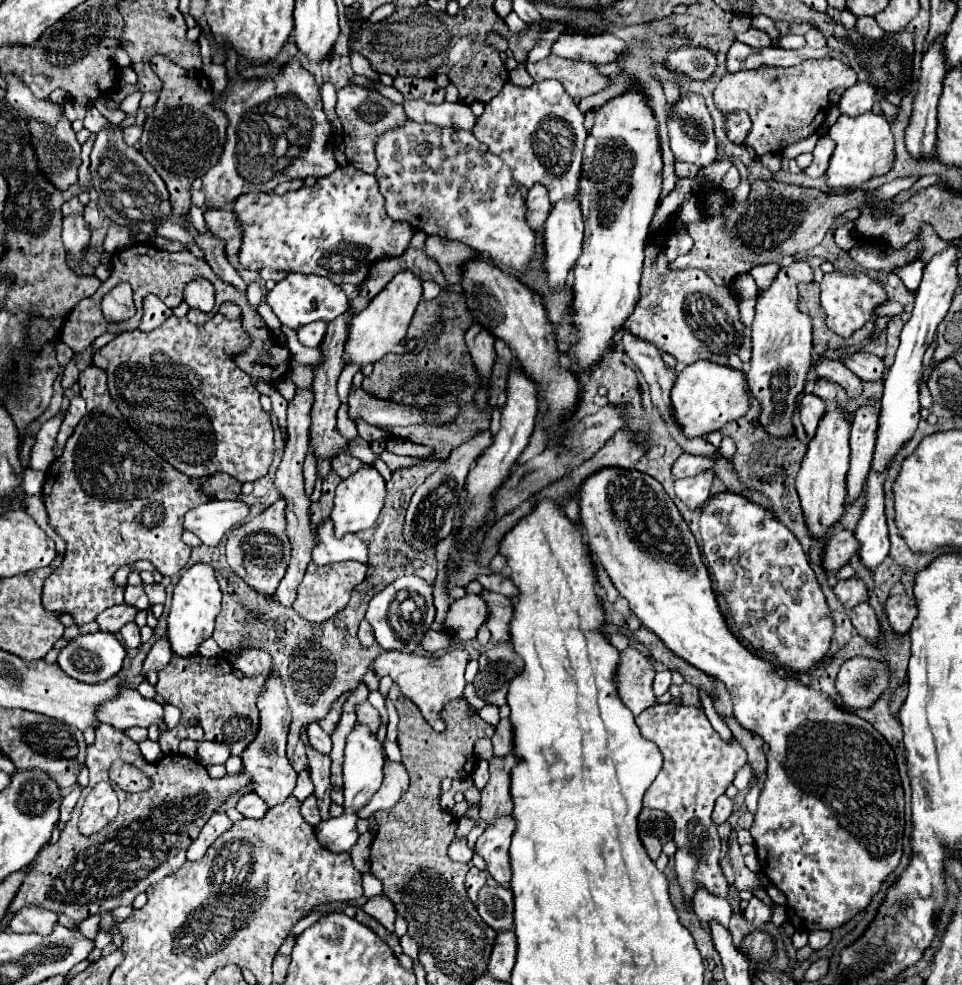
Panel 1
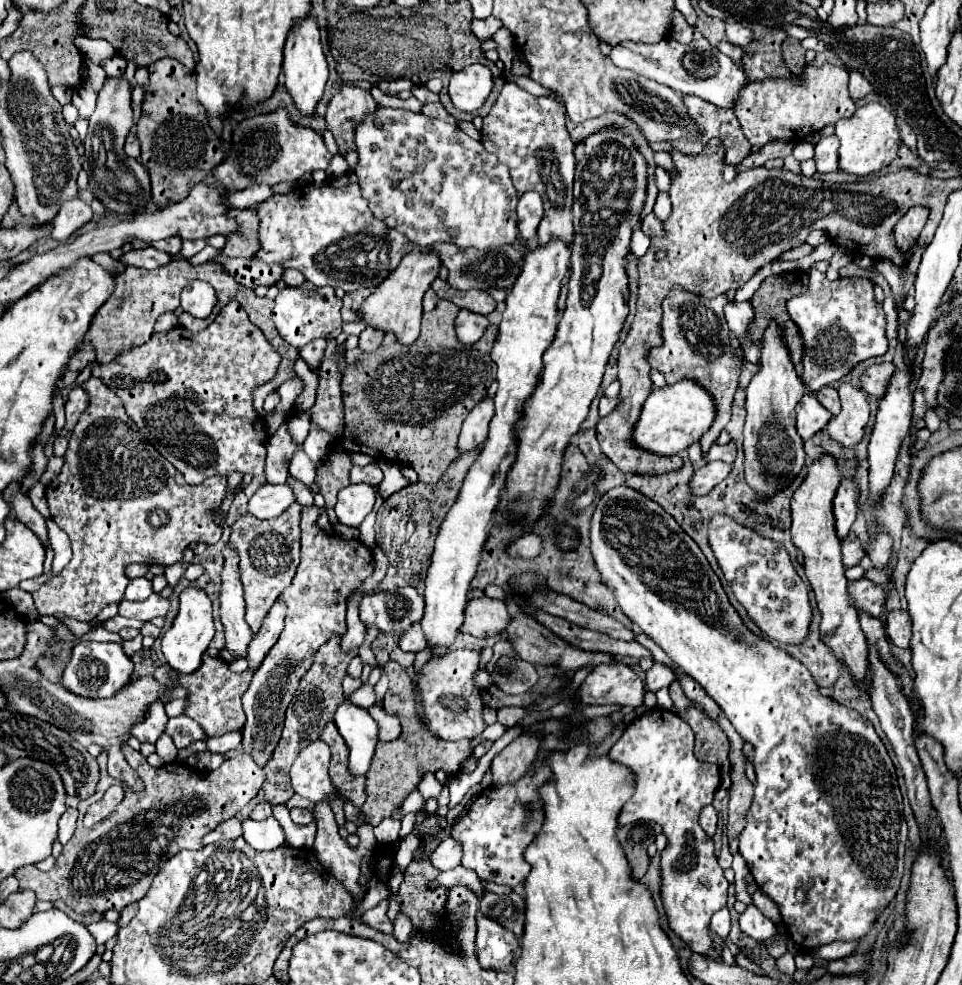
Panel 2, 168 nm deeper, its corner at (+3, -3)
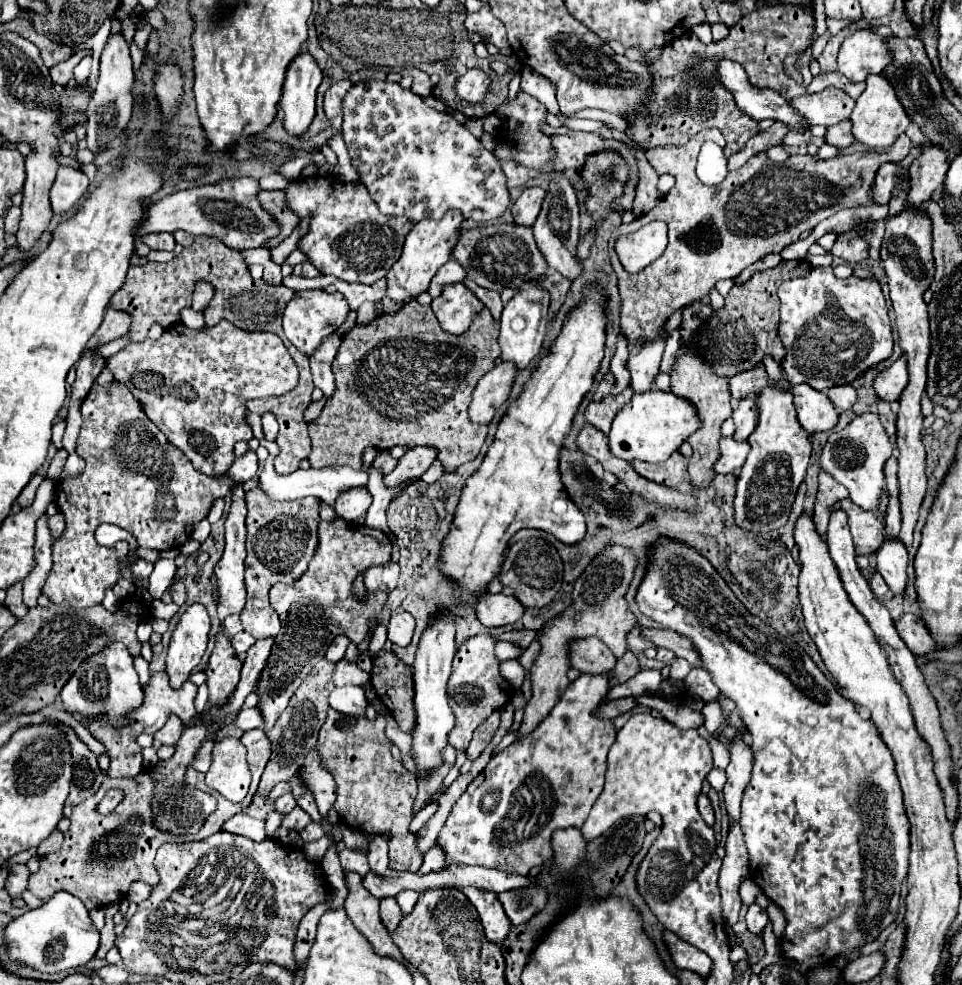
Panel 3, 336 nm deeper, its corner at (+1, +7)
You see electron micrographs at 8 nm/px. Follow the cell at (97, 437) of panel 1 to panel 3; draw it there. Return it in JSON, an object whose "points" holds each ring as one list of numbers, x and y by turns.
{"points":[[103,369,103,373,95,379,91,393,87,395,87,401,81,405,83,415,83,427,77,441,77,455,85,459,87,467,77,479,61,481,57,487,57,507,63,511,67,529,63,537,53,545,53,567,47,577,47,583,43,587,43,593,59,605,71,605,71,607,91,607,99,605,103,601,103,595,109,587,117,583,119,569,117,561,127,555,127,541,119,541,113,547,103,547,95,541,95,529,101,523,113,523,121,529,131,531,139,547,149,547,155,551,165,549,177,549,181,547,193,531,193,525,197,521,203,521,213,505,215,499,225,497,231,491,231,483,245,483,247,479,255,477,257,473,257,455,253,449,249,449,245,455,237,457,233,463,233,469,229,477,217,479,207,477,191,465,191,461,185,457,183,451,173,447,167,437,147,419,147,415,141,409,141,403,133,397,133,393,127,389,127,385,119,383,109,369]]}

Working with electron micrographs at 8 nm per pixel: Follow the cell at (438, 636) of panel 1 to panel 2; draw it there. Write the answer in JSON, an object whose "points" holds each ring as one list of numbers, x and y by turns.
{"points":[[415,623,409,631,405,631,405,635,401,635,399,647,403,651,413,651,413,653,417,653,417,651,427,647,427,639,425,639,425,633,423,633,419,623]]}

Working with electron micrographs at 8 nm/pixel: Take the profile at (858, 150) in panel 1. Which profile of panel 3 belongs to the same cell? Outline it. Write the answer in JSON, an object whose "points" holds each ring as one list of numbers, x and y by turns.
{"points":[[869,75,865,79,865,91,859,95,855,109,851,113,853,123,853,135,859,143,865,143,867,147,875,151,883,151,895,143,895,139,907,129,911,123,909,115,905,113,903,105,899,103,893,85,887,81,885,75]]}

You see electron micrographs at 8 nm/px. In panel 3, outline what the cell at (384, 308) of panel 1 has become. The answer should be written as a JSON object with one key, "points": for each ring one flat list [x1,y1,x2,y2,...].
{"points":[[451,209,449,213,445,213,441,217,441,221,435,219,423,219,419,223,413,225,413,229,409,231,405,245,403,245,403,253,401,259,389,269,387,273,387,297,393,301,403,301,405,297,413,295,417,297,419,293,427,291,431,279,435,277,435,273,439,271,441,265,445,265,451,259,451,251,459,241,461,235,461,223,463,223,463,215,457,209]]}

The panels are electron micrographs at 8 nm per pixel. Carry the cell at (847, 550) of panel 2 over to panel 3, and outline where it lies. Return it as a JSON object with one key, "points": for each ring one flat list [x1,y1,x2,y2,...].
{"points":[[883,491,881,499,879,499,881,507,877,507,873,511,865,511,865,509,857,507,849,497,837,501,831,507,831,511,843,509,847,513,847,521,849,521,849,529,851,529,851,537,853,537,857,555,871,555,883,543,887,503,889,503,889,493]]}

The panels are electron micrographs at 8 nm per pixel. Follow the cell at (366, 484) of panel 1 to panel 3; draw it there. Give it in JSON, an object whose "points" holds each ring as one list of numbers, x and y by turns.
{"points":[[349,489,347,493,341,493,337,497,335,513,339,519,353,523,367,513,369,505,371,505,371,495,367,489]]}

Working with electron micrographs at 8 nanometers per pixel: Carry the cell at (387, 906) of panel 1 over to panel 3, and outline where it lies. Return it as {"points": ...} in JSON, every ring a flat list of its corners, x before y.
{"points":[[387,897,387,899,381,901,381,923,387,927,389,933,393,933,397,929,401,917,403,915,401,915,401,909,399,909,399,905,397,905,395,899]]}

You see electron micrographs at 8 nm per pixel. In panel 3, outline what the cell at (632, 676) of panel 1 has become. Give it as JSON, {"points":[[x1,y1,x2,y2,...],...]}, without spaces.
{"points":[[583,673,577,681,569,685,569,689,551,709,545,721,539,723,539,727,535,727,529,735,521,737,521,741,515,741,503,751,499,751,489,761,489,765,483,769,483,779,479,775,471,781,467,791,453,805,439,833,439,845,445,847,447,859,465,865,479,865,505,873,527,875,533,867,551,861,553,831,567,827,583,827,593,803,603,791,607,753,615,741,612,721,592,716,593,709,609,691,607,683,607,675]]}

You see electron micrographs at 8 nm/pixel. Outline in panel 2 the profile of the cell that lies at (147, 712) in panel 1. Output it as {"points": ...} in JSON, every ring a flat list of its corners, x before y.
{"points":[[155,701,149,705,149,709,145,711,145,719,143,723,135,723,131,733,141,741,149,741,149,743,155,743,159,739,159,735,163,733,165,729,165,723,167,723,167,715,163,711,163,703,161,701]]}

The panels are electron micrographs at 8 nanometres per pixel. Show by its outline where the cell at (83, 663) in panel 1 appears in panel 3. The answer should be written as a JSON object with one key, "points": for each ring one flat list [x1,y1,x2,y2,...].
{"points":[[115,643,107,647,103,653,97,653,83,661,75,677,71,677,71,681,61,691,63,709,75,715,83,725,87,721,107,717,107,723,115,729,125,727,129,723,129,713,141,707,143,697,145,695,139,685,137,671,133,667,133,657,123,643]]}

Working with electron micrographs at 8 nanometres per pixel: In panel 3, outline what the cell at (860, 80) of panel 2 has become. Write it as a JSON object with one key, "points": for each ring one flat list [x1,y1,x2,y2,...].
{"points":[[869,27,847,35,837,53,837,71,853,83,865,81,869,73,881,73,887,65,891,65,887,41]]}

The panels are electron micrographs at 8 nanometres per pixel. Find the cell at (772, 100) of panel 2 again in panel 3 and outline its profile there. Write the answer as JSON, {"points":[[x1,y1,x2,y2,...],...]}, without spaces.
{"points":[[823,89,813,95,803,95,797,99,791,99,791,105,811,123,811,125,835,125,843,119,849,119,855,101,847,97,841,89]]}

